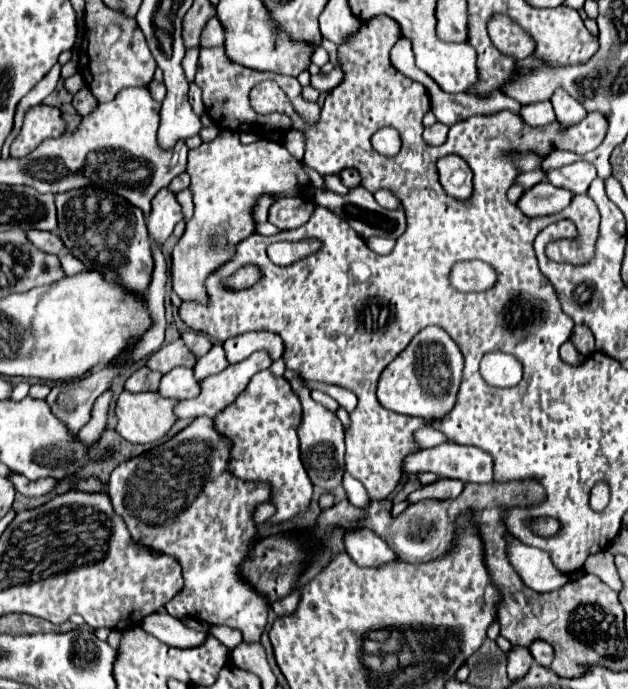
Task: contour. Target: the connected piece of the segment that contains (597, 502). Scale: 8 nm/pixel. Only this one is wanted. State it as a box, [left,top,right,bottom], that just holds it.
[590,482,610,512]

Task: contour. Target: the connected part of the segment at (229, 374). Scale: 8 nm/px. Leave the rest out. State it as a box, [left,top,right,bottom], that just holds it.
[176,350,272,420]

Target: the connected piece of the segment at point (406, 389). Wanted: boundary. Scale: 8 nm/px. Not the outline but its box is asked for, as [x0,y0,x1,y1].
[377,326,462,421]

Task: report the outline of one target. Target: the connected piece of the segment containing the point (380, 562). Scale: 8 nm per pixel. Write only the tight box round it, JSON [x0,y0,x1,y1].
[344,528,398,568]

